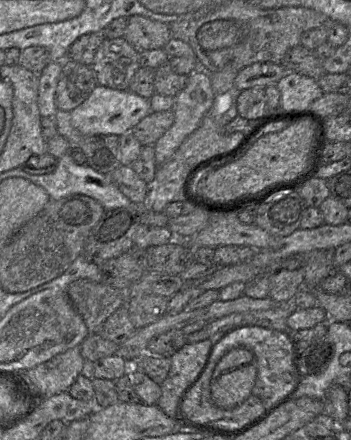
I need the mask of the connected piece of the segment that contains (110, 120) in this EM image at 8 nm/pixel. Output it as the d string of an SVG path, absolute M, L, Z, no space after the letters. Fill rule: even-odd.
M96 86L88 98L70 111L72 126L83 135L117 135L121 136L151 112L149 99L143 98L129 90L116 90Z

